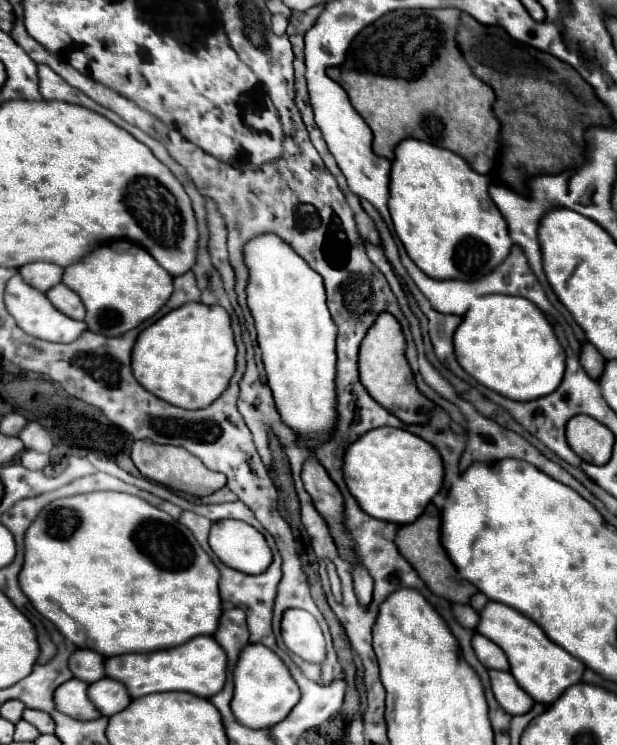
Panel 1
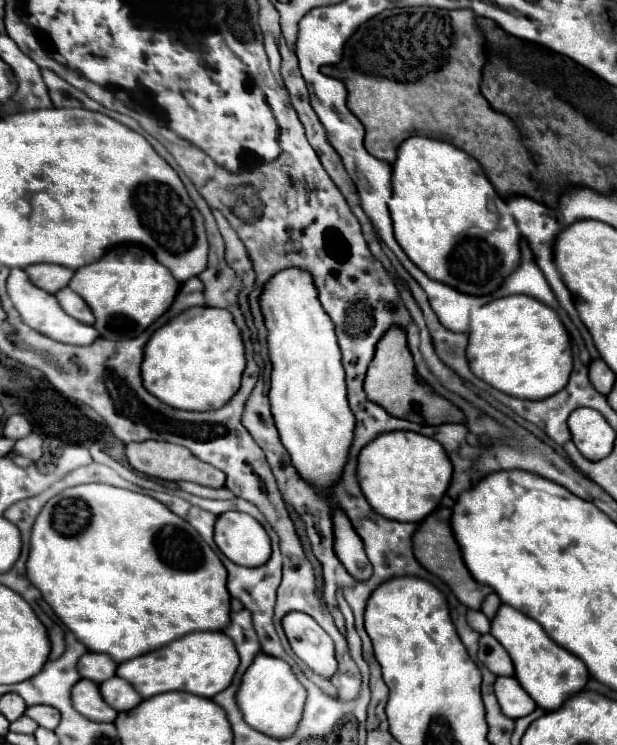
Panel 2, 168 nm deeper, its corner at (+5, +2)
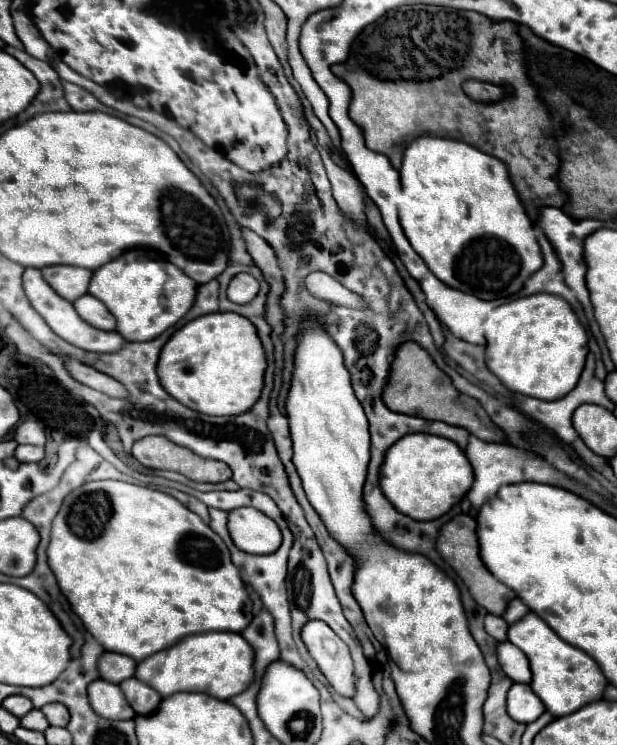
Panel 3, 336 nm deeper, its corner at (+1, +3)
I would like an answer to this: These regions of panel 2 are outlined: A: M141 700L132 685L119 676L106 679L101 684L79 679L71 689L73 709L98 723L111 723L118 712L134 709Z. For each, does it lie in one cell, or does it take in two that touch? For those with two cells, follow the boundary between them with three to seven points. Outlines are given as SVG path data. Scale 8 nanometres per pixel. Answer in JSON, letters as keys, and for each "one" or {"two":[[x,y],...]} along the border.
{"A":{"two":[[99,684],[100,696],[107,705],[117,712]]}}

